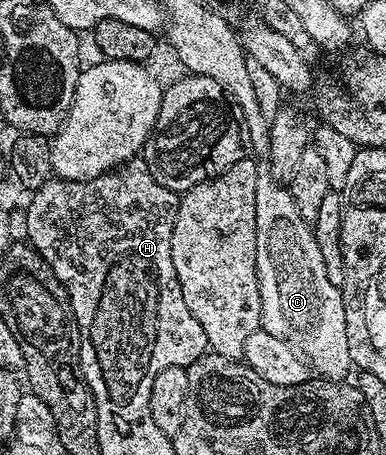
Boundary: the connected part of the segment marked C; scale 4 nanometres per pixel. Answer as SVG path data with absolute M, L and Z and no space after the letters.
M258 165L258 192L254 196L256 209L256 267L258 284L262 296L260 325L270 336L288 342L299 352L321 379L347 379L348 370L353 369L350 344L346 332L346 308L341 287L330 284L326 277L326 264L322 264L322 252L318 252L318 240L309 222L298 212L291 189L272 175L267 165Z

